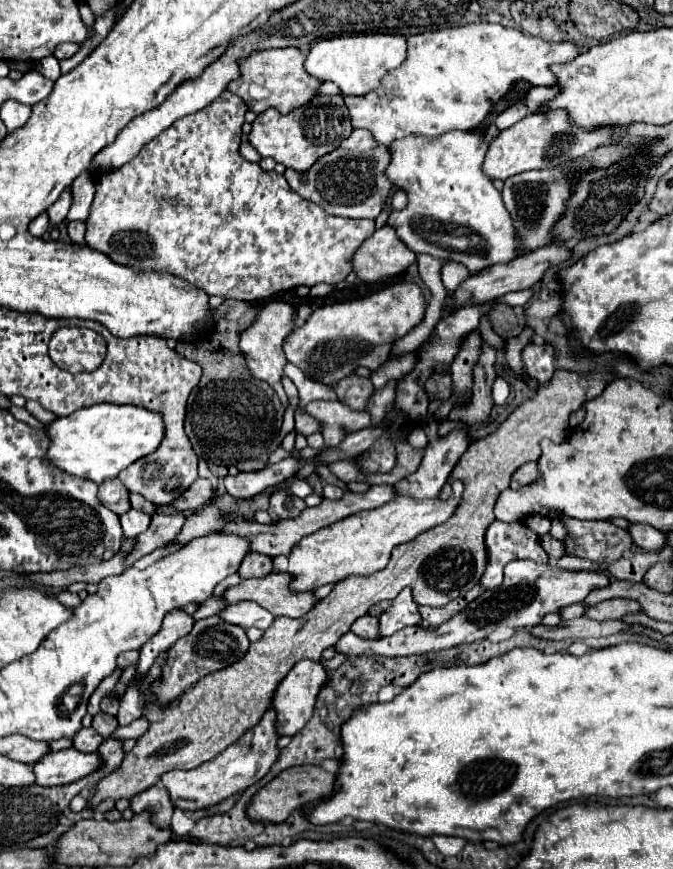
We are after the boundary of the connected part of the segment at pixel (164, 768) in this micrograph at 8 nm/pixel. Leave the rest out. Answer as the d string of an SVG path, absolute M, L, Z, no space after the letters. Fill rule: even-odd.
M609 367L587 375L557 369L553 379L545 387L539 387L531 399L521 403L499 425L497 431L471 443L461 455L455 471L439 493L439 497L445 499L451 495L451 483L455 479L465 483L463 501L447 523L441 523L431 531L421 533L417 539L395 547L385 569L363 577L351 575L341 583L335 583L333 591L301 619L275 619L273 625L263 633L261 641L251 643L241 661L203 677L179 697L177 705L165 707L163 721L151 723L149 731L137 739L133 751L125 755L119 771L111 771L97 783L97 793L87 807L93 807L107 797L131 799L143 789L153 787L163 773L173 769L195 769L213 759L219 751L225 751L245 731L257 725L263 713L271 707L277 685L281 679L285 679L295 663L303 659L321 659L321 653L335 645L351 629L351 623L361 615L367 615L369 607L375 603L395 599L401 589L411 587L413 599L419 605L443 607L475 587L487 567L487 551L483 541L487 527L495 521L493 507L499 493L509 487L511 475L517 471L517 467L541 457L541 439L563 443L569 433L571 413L581 409L591 397L601 395L605 385L613 379L615 373L609 371Z

